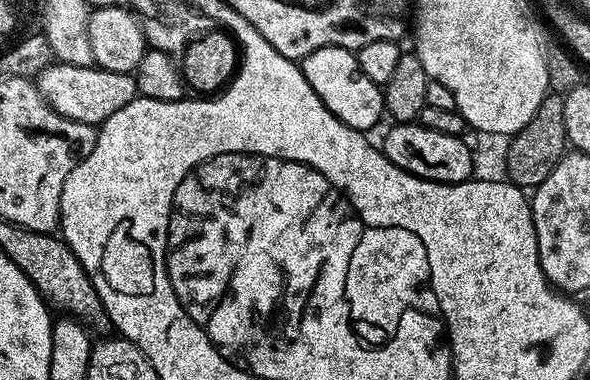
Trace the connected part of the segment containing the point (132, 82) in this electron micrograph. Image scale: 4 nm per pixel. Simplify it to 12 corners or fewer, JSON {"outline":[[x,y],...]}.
{"outline":[[55,61],[46,103],[92,127],[139,97],[133,74]]}

